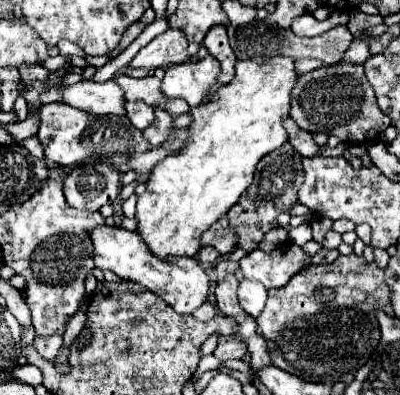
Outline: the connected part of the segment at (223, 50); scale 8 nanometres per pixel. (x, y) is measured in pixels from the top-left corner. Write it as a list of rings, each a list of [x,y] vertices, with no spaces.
[[[214,26],[208,36],[204,38],[204,46],[208,48],[208,52],[220,62],[222,70],[220,76],[216,78],[218,84],[228,84],[234,78],[234,64],[236,64],[236,56],[228,44],[228,36],[226,36],[226,28],[224,26]]]

